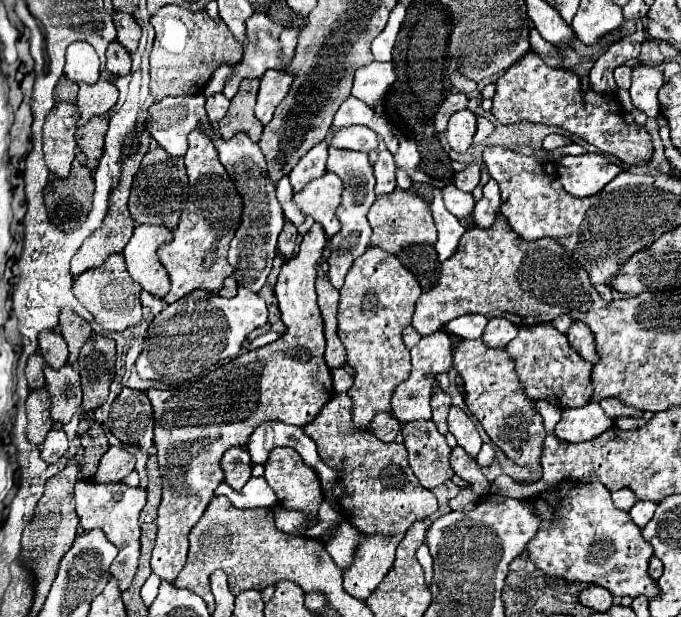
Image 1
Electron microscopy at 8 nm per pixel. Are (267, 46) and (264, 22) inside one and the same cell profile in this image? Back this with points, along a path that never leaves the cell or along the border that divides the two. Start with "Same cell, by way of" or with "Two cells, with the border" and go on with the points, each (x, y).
Two cells, with the border (248, 41), (254, 44), (258, 43), (258, 33), (262, 31), (269, 33), (274, 39), (278, 40), (283, 33), (284, 27)

